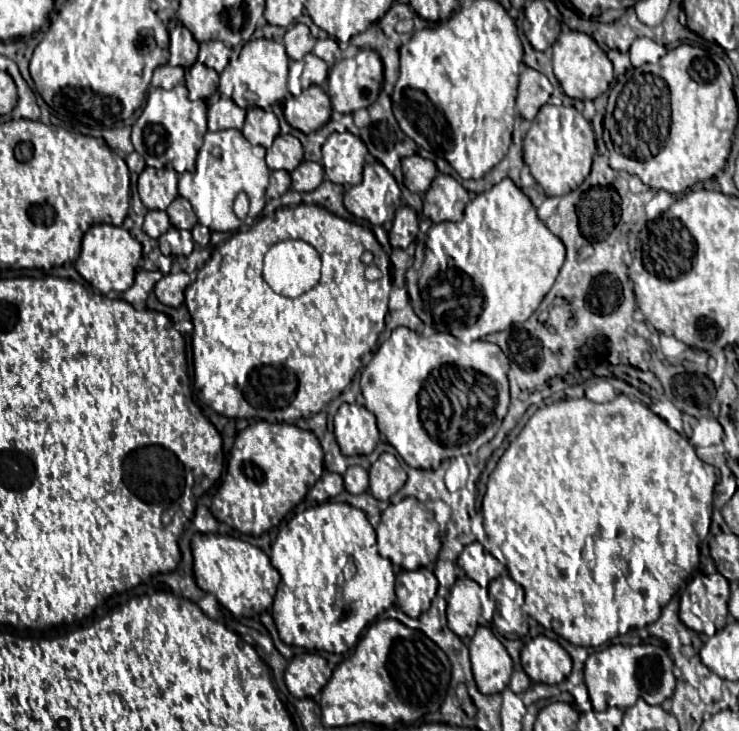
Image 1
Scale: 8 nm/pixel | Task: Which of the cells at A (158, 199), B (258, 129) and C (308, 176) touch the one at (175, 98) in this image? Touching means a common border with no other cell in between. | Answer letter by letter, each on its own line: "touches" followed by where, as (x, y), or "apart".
A: touches (163, 167)
B: apart
C: apart

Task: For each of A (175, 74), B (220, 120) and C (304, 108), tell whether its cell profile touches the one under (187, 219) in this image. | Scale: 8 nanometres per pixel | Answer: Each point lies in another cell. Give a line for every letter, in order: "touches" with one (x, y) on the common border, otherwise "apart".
A: apart
B: apart
C: apart

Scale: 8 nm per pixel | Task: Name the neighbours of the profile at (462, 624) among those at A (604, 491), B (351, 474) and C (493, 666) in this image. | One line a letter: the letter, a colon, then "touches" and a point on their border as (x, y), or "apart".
A: touches (480, 605)
B: apart
C: touches (474, 634)

